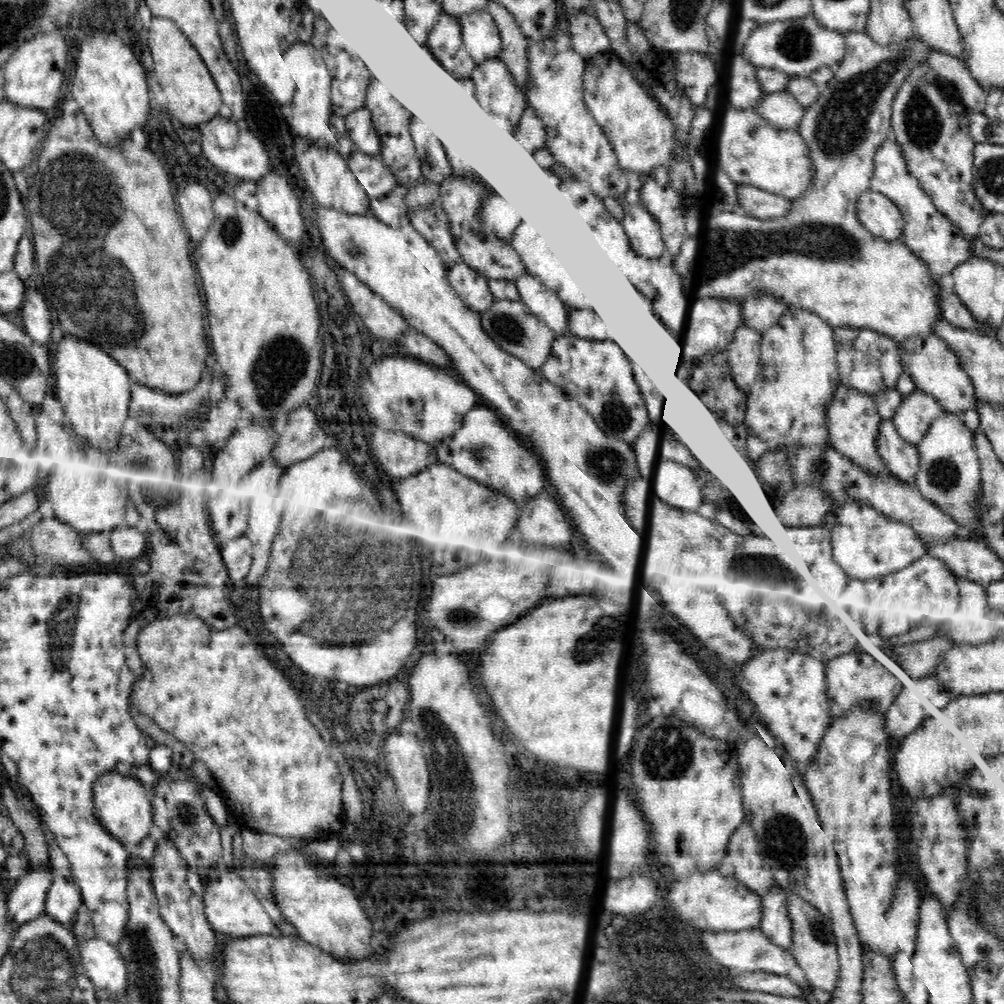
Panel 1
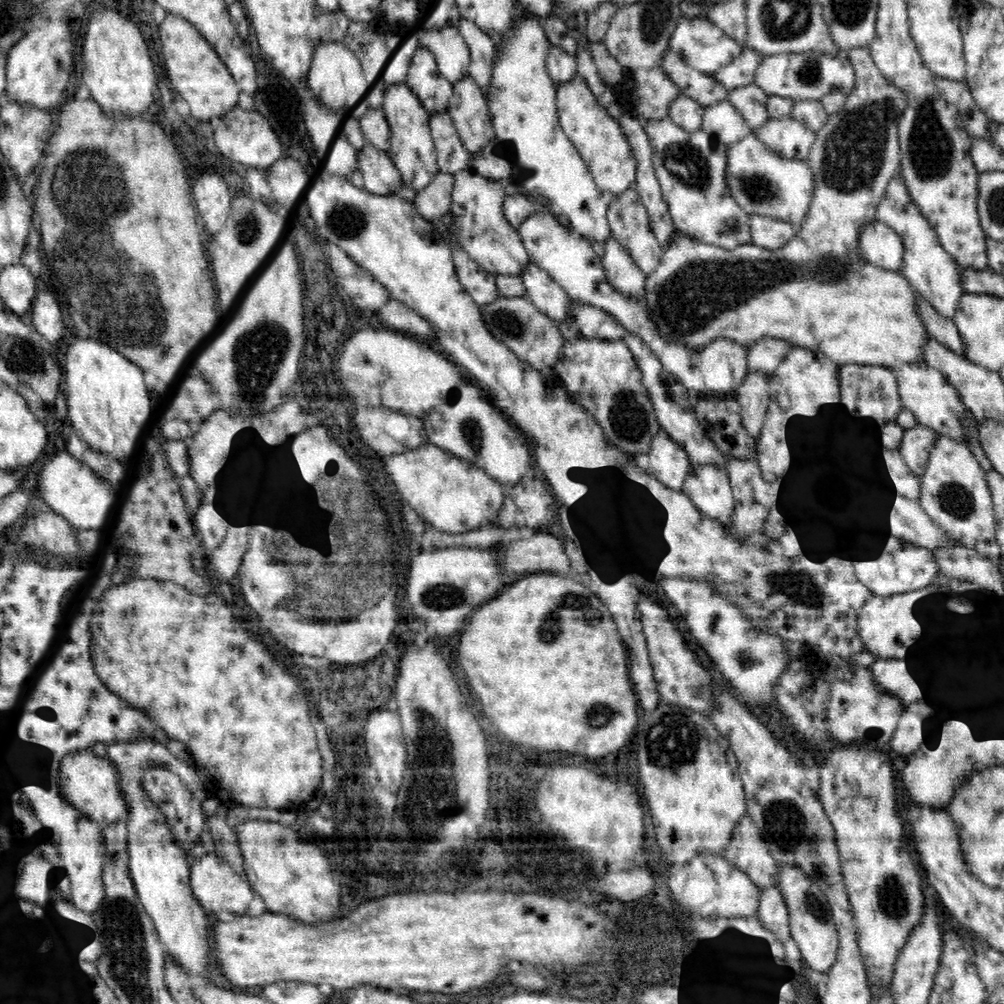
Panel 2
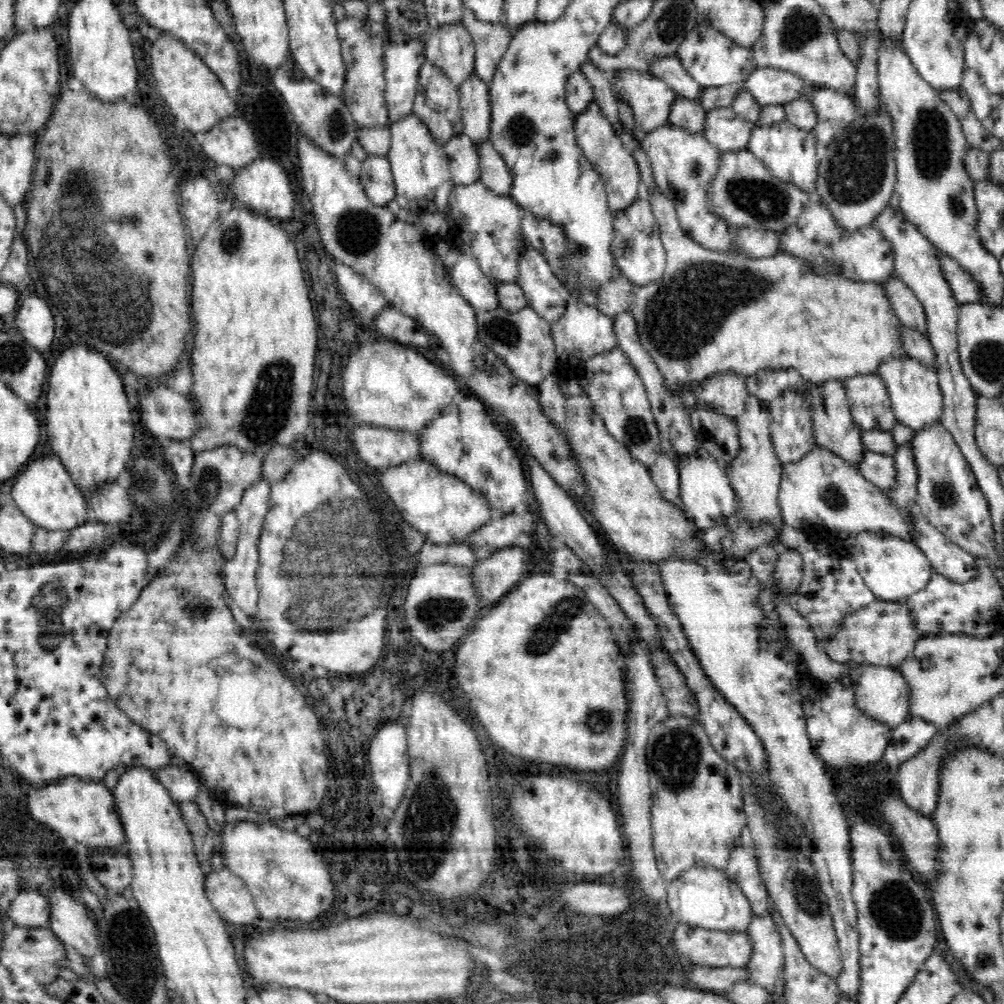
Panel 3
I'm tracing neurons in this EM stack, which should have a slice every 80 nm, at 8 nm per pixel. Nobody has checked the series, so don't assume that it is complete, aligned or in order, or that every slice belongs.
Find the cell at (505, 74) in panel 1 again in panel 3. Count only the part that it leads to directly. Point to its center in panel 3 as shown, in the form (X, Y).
(475, 98)

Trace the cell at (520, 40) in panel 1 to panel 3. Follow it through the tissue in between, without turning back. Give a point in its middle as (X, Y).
(491, 40)

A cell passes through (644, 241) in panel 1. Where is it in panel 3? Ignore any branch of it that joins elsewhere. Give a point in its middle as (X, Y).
(618, 297)

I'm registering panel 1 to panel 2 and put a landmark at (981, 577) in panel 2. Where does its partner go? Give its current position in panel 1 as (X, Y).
(963, 561)

